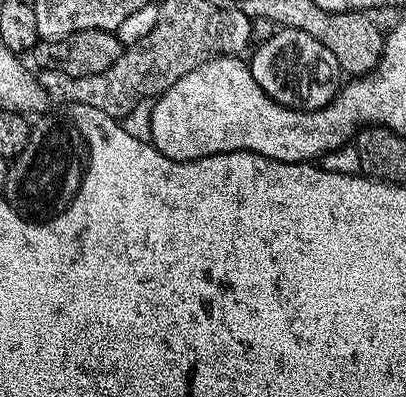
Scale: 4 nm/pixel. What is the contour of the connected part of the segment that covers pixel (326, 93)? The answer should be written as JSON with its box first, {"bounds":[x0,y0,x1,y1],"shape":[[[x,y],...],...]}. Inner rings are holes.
{"bounds":[249,29,341,110],"shape":[[[276,29],[272,38],[267,38],[259,47],[254,47],[255,55],[249,58],[251,75],[270,98],[294,110],[319,110],[334,100],[340,89],[341,71],[337,56],[300,30]]]}

